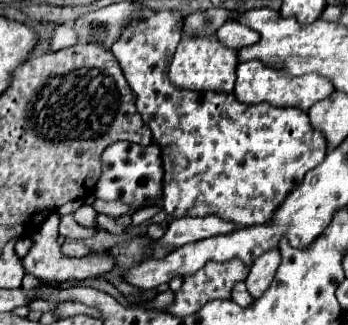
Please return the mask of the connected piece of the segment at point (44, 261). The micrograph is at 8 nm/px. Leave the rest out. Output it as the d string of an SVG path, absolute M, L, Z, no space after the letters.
M52 213L44 223L42 227L32 235L32 239L36 241L36 245L28 251L26 257L22 257L22 265L24 265L24 271L42 279L42 281L48 281L48 283L56 283L56 281L72 281L72 279L88 279L88 277L100 277L104 273L108 273L112 267L114 267L114 261L108 253L92 253L90 257L80 257L80 259L74 259L74 257L66 257L60 253L60 245L58 245L58 223L60 223L60 217L56 213Z

